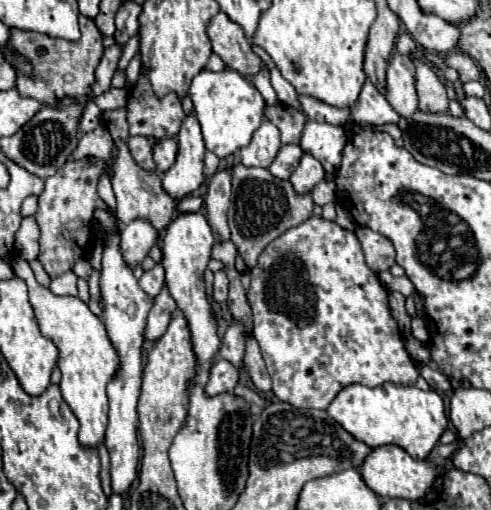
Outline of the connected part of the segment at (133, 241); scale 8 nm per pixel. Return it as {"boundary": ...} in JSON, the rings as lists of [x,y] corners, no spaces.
{"boundary":[[[136,219],[130,225],[122,227],[120,231],[120,253],[130,269],[142,263],[142,259],[148,255],[154,243],[156,243],[156,231],[148,221]]]}

